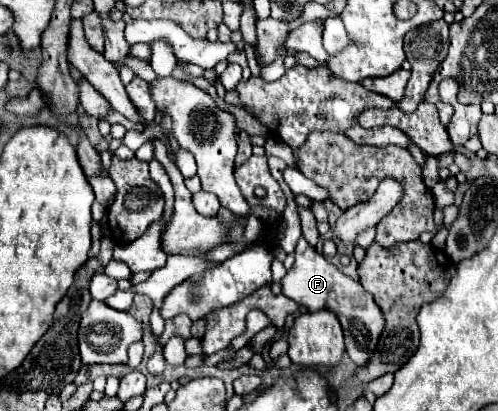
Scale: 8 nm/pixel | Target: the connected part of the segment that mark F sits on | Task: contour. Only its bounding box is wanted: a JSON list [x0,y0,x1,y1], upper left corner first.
[281,238,385,366]

